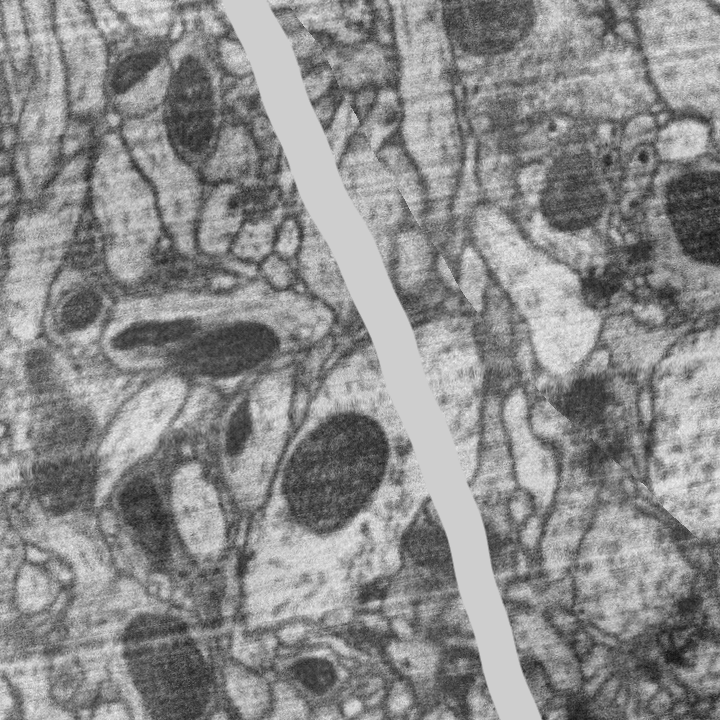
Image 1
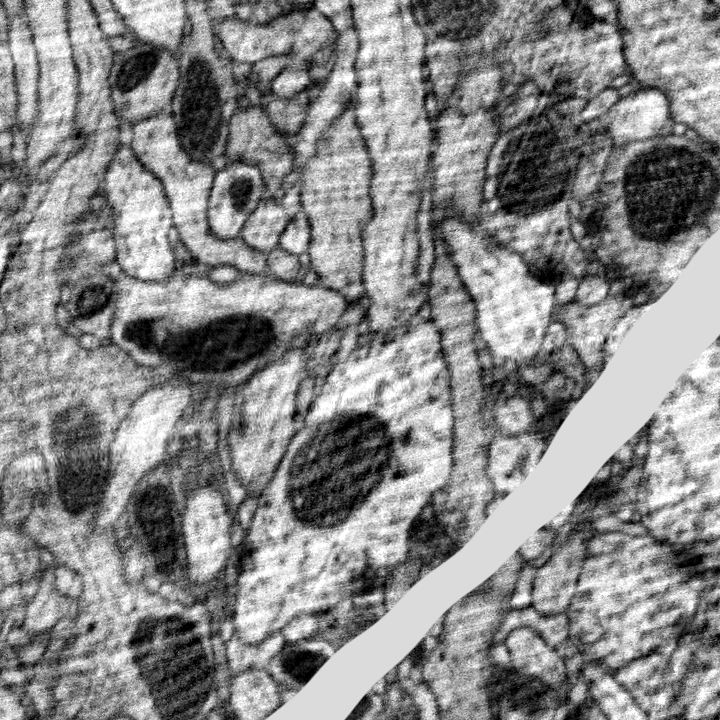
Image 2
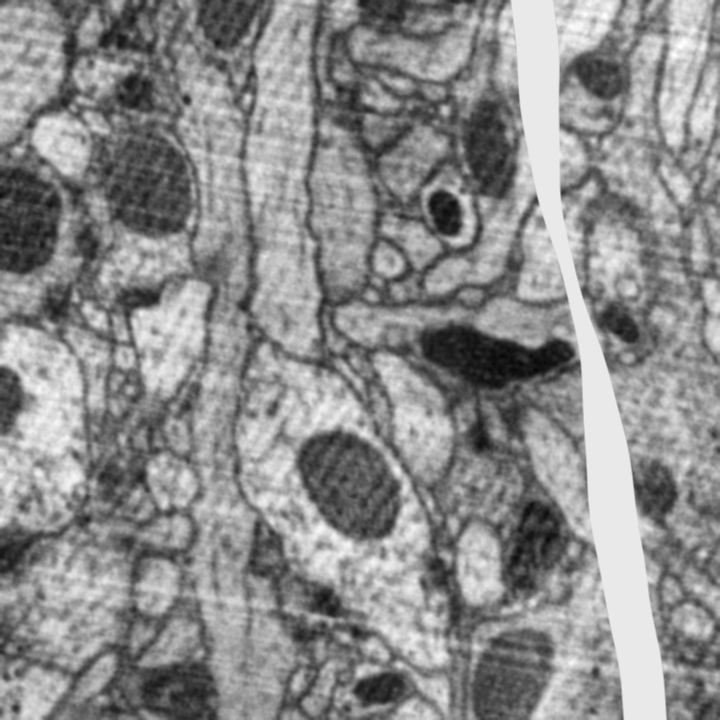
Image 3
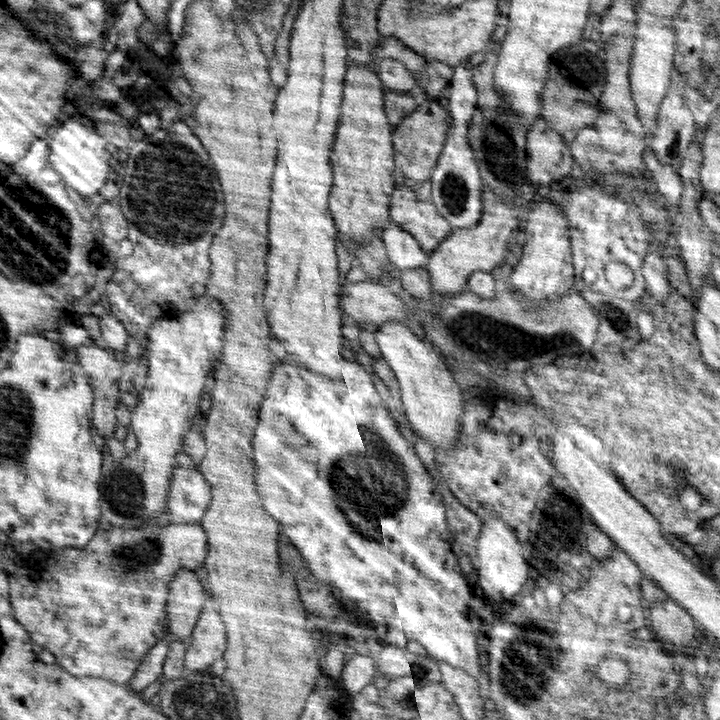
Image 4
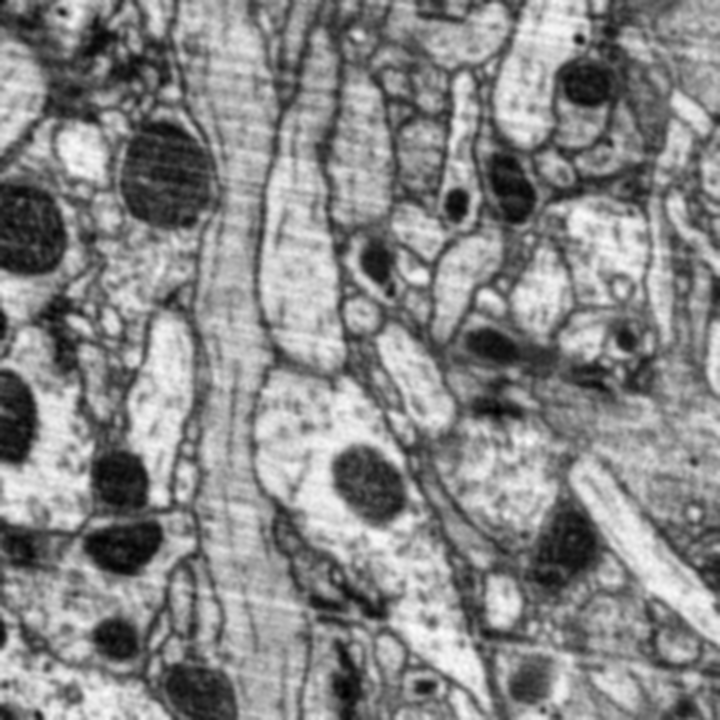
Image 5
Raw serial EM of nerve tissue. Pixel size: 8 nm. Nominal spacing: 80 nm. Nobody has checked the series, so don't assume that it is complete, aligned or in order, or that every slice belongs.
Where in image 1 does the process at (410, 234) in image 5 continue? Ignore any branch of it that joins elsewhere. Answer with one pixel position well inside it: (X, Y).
(256, 238)

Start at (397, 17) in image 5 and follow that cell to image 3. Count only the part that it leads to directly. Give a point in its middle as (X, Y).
(431, 58)

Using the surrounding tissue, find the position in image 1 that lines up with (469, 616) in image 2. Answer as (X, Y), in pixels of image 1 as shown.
(433, 598)

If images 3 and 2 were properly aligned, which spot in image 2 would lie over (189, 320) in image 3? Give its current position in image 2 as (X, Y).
(494, 300)

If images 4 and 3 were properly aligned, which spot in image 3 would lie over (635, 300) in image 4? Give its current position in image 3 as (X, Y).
(644, 312)

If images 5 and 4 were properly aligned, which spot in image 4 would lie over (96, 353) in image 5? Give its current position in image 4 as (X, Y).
(100, 366)

